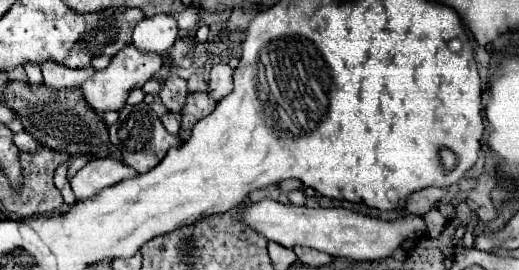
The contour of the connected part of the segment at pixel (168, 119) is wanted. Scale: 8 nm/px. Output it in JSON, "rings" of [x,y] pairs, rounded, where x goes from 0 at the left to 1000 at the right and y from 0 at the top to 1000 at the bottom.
{"rings":[[[320,419],[320,426],[312,433],[312,463],[320,470],[324,493],[343,500],[343,478],[347,478],[347,426],[339,426],[339,419]]]}

